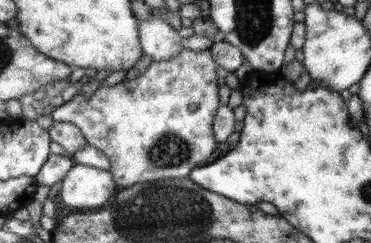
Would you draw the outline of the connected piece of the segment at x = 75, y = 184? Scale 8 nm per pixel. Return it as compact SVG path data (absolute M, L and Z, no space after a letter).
M75 163L62 179L57 200L76 210L94 211L108 203L117 189L112 172Z

